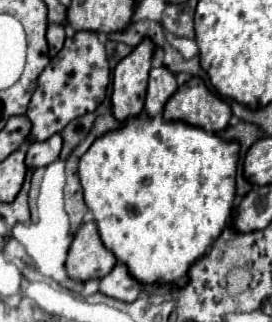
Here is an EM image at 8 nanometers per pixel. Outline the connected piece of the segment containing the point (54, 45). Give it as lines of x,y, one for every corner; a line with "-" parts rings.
55,23
49,25
49,29
47,29
47,43
49,43
49,55
55,57
63,49
63,43
65,43
65,29
63,29
63,25
55,25

